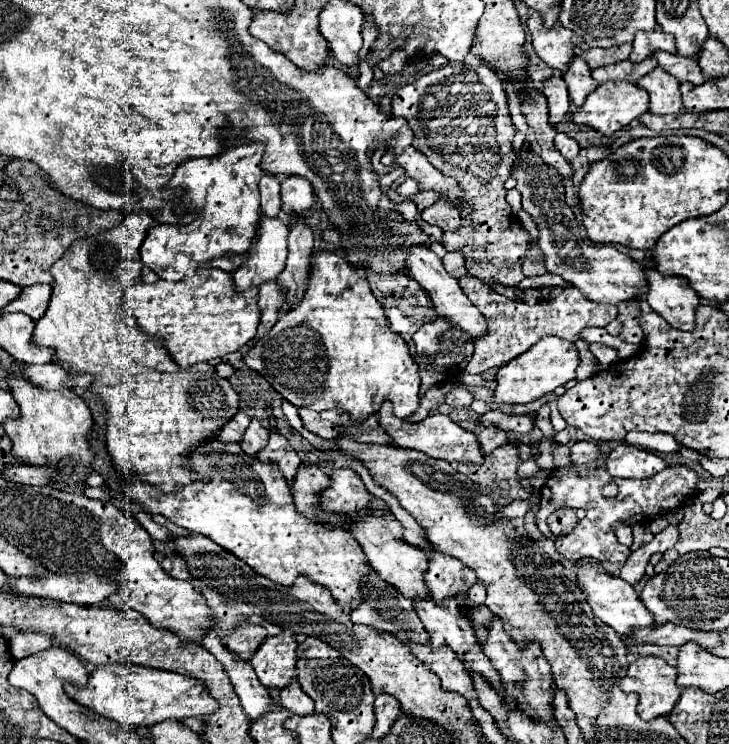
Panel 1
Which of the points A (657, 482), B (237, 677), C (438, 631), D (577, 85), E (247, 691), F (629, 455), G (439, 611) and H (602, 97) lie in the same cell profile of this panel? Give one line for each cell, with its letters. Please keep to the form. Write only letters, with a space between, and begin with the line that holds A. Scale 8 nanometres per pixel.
A
B E
C G
D
F
H

